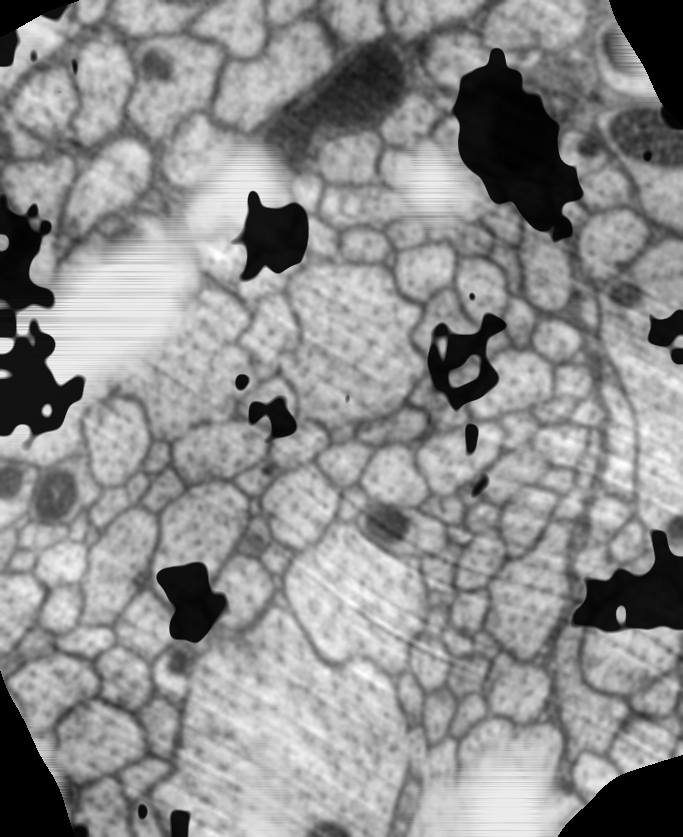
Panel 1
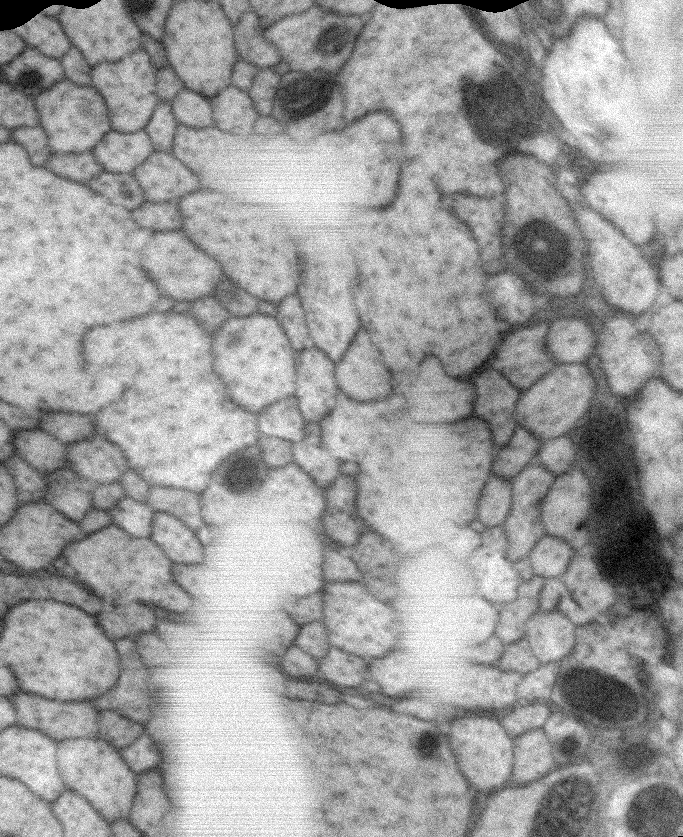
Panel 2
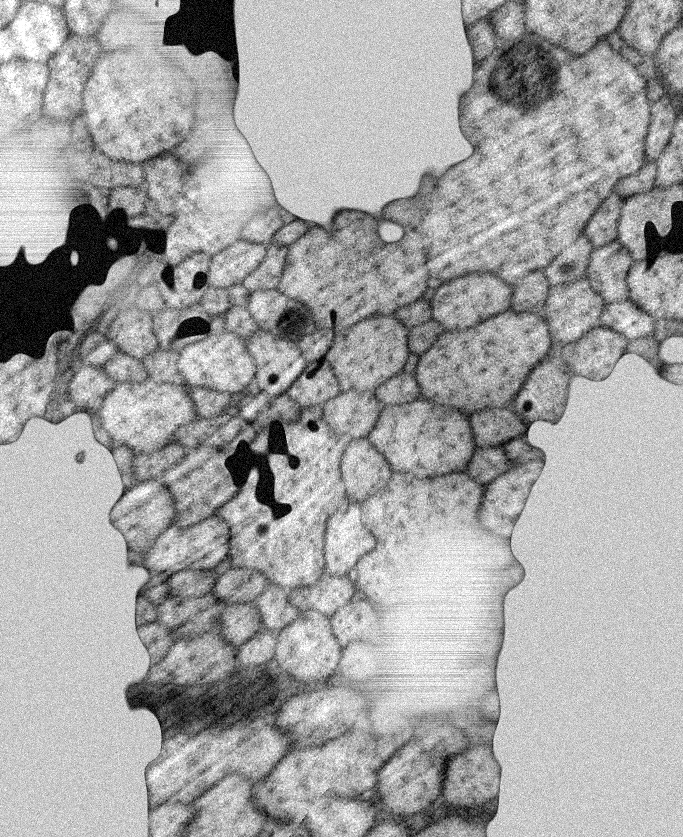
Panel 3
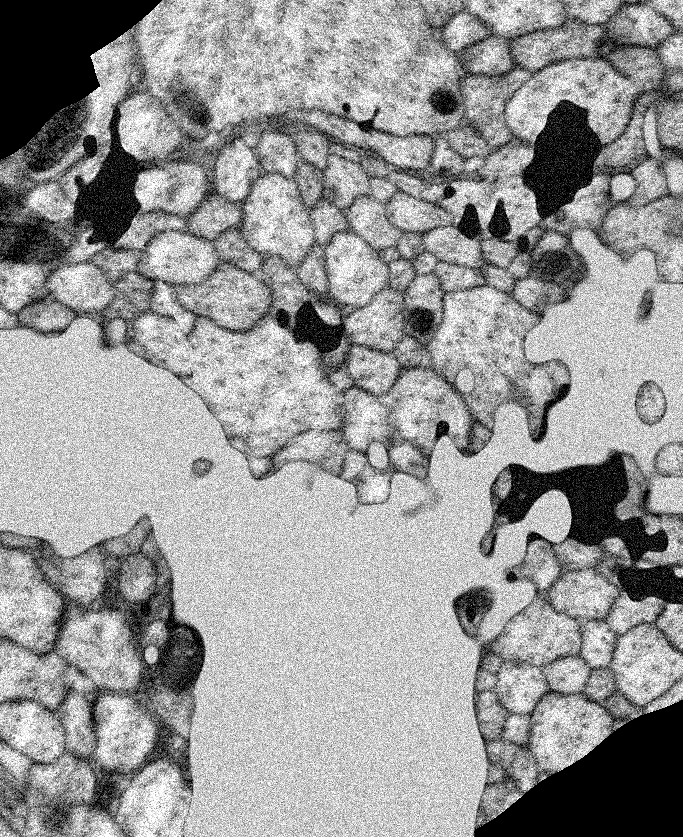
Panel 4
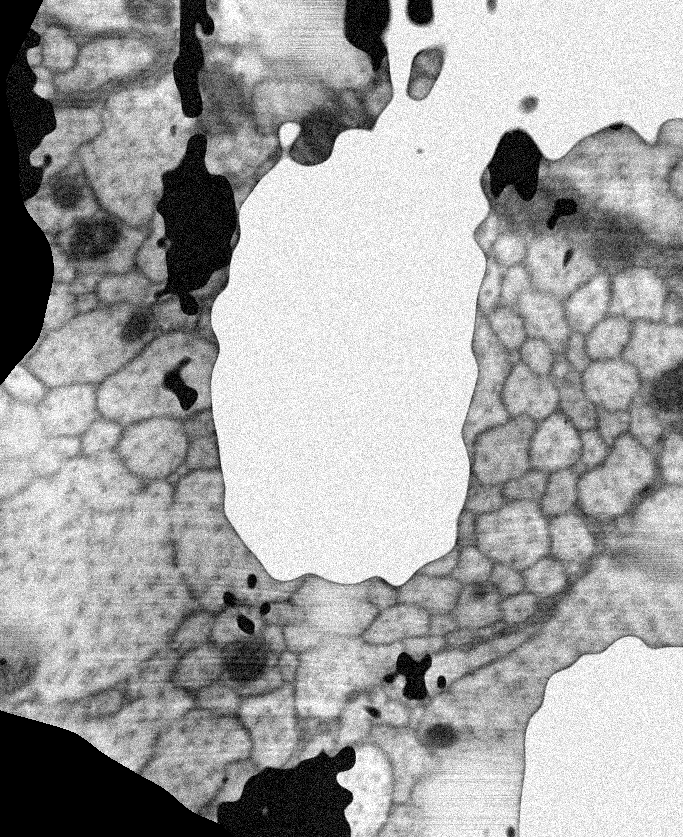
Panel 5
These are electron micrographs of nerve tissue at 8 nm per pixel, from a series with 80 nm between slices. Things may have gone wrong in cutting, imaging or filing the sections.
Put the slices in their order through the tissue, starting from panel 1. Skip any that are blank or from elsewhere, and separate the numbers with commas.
1, 2, 3, 4, 5

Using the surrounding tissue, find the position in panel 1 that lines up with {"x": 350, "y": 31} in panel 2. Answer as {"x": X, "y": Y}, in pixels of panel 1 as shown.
{"x": 3, "y": 466}

